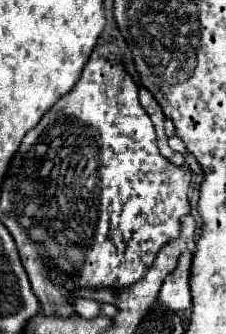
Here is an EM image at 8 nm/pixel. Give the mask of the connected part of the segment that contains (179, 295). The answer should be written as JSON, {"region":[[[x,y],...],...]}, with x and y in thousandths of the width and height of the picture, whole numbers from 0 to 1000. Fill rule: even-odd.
{"region":[[[819,754],[792,772],[783,808],[721,844],[695,904],[730,910],[748,928],[836,928],[845,922],[845,886],[836,886],[836,802],[854,784],[854,760]]]}

